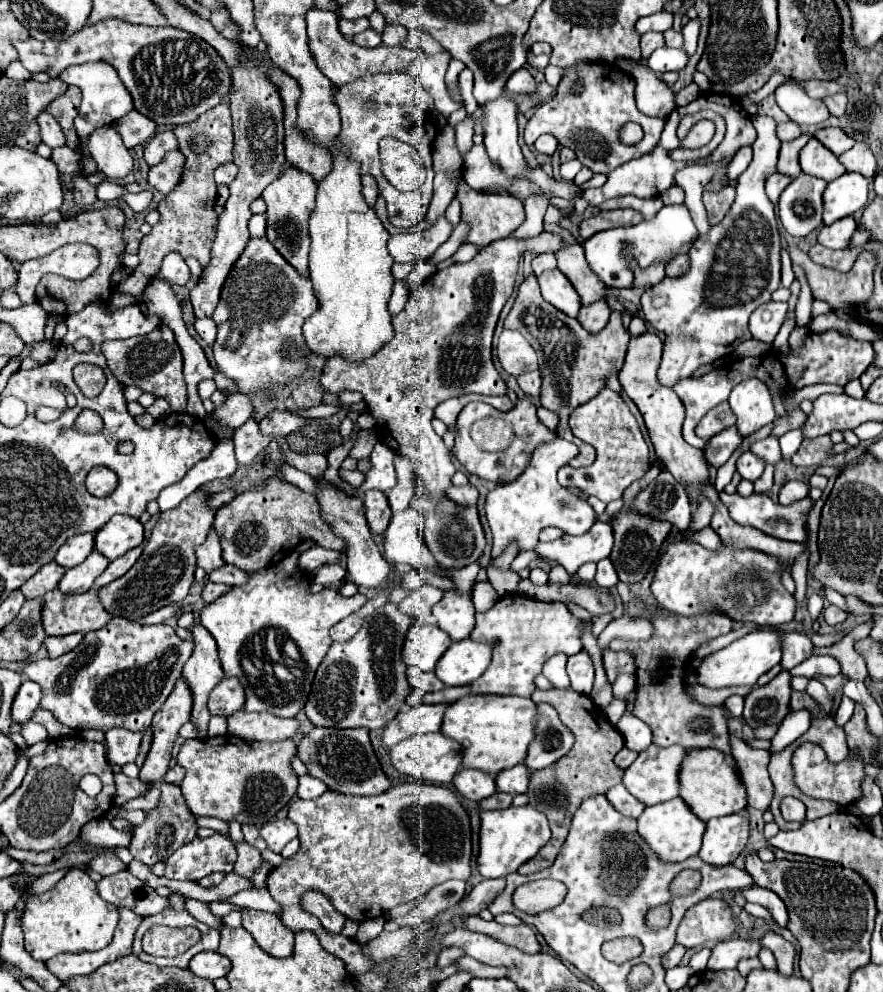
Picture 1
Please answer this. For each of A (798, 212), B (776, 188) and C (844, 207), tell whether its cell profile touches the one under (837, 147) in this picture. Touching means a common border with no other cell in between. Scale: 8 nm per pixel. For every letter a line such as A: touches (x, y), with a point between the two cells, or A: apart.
A: apart
B: apart
C: apart

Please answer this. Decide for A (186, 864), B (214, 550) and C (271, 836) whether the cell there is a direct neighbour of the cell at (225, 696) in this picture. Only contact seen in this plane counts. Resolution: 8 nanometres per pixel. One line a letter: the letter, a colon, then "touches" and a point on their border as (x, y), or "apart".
A: apart
B: apart
C: apart

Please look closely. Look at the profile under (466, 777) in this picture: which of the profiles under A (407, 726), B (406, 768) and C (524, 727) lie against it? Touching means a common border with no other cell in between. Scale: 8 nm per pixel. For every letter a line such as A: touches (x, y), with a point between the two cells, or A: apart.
A: apart
B: touches (455, 775)
C: touches (479, 770)

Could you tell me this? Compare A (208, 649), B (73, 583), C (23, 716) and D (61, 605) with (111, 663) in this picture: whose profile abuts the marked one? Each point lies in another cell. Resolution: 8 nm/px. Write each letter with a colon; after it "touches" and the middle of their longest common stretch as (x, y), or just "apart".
A: touches (188, 658)
B: apart
C: touches (39, 688)
D: touches (100, 628)

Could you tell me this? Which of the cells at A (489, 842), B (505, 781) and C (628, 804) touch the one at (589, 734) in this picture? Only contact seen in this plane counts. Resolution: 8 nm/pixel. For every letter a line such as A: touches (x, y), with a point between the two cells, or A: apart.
A: touches (547, 841)
B: touches (528, 782)
C: touches (613, 786)

